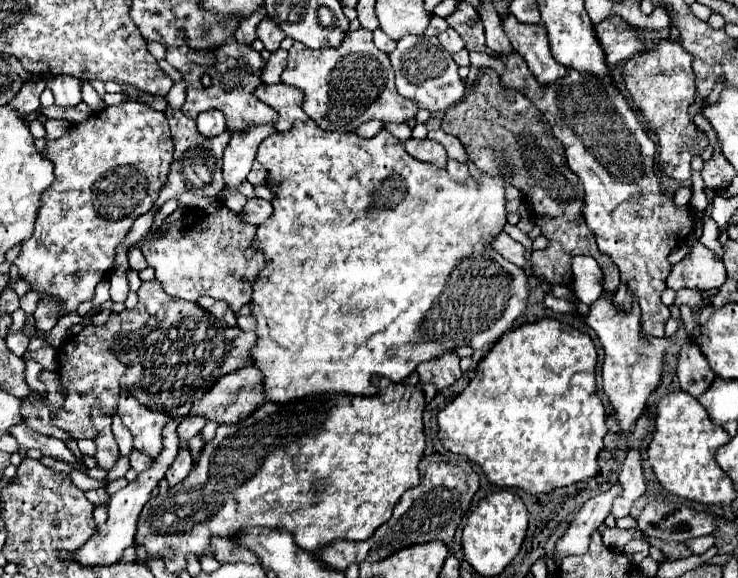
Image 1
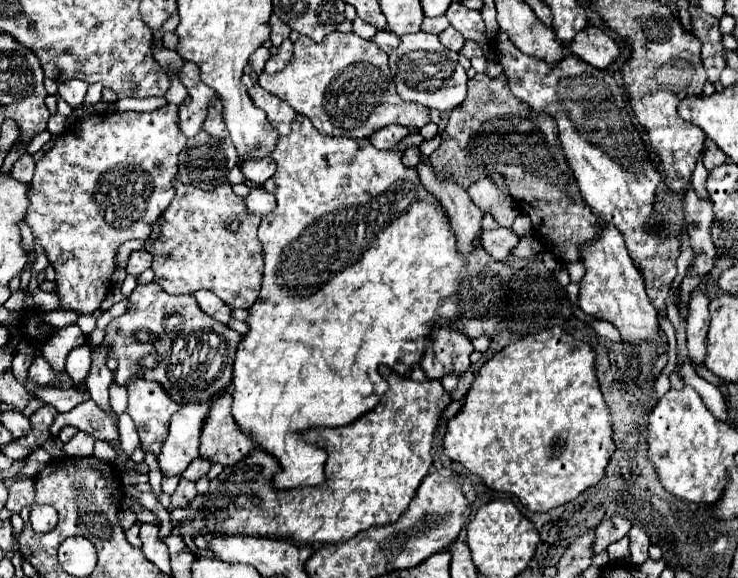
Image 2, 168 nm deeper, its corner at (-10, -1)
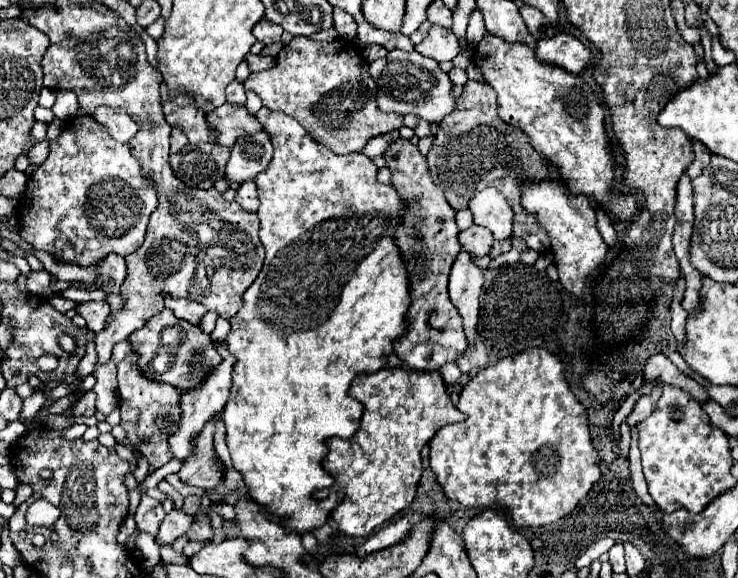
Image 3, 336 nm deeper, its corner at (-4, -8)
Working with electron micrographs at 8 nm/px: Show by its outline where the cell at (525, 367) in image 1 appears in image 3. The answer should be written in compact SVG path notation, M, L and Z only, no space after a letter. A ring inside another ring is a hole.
M532 348L518 352L514 356L506 356L502 360L498 360L496 364L492 366L486 366L482 368L460 392L460 402L458 402L458 410L464 412L468 418L460 424L450 424L450 426L444 426L442 430L438 430L438 434L430 440L430 468L434 470L436 474L436 480L438 484L444 488L444 494L448 498L454 498L458 500L462 506L468 506L468 508L488 508L488 506L502 506L502 508L508 508L512 518L514 518L514 524L516 528L530 528L530 526L544 526L544 524L550 524L550 522L556 522L560 520L562 516L570 514L576 504L590 492L592 484L600 478L600 458L598 458L598 452L594 450L592 446L592 436L590 436L590 428L588 428L588 420L586 420L586 410L584 406L578 402L578 398L574 396L574 392L570 390L570 384L566 382L566 366L564 362L560 360L560 356L548 352L546 348Z

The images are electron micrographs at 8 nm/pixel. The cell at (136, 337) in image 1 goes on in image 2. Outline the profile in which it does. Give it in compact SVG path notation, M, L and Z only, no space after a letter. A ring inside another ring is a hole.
M148 283L132 291L128 311L106 327L102 345L108 345L108 355L118 359L116 383L126 385L130 377L158 381L182 405L210 399L232 383L234 355L240 339L240 333L210 319L192 295L172 297L162 287Z

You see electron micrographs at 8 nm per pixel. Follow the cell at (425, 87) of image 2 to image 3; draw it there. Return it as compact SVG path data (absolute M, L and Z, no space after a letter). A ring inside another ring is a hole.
M392 50L386 58L376 60L370 64L372 78L376 78L378 94L376 102L380 110L386 112L400 112L400 114L416 114L418 118L424 118L426 122L438 124L444 116L456 110L456 96L454 96L454 84L450 82L448 74L440 70L438 62L432 58L422 56L420 52L404 52L404 50Z

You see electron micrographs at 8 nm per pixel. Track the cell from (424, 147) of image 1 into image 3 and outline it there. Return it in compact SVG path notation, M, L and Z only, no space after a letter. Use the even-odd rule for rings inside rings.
M464 248L456 256L450 272L450 300L458 308L464 320L464 332L468 336L468 346L474 348L478 340L476 324L478 324L478 298L484 284L482 268L474 264L474 256Z

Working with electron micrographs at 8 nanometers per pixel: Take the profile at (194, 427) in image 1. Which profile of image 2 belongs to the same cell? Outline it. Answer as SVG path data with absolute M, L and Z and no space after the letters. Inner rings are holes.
M199 456L192 461L182 475L185 479L196 483L201 477L209 472L211 465L211 461Z

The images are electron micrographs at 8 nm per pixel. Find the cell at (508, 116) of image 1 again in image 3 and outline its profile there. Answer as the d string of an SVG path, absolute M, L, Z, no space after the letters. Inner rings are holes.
M468 80L462 96L458 98L458 108L438 126L432 150L428 154L430 176L434 184L444 190L446 200L454 210L464 210L476 192L484 190L486 186L494 186L506 196L510 208L514 210L514 236L524 238L528 248L548 254L552 252L548 232L538 224L536 214L526 212L520 204L520 186L524 182L546 180L548 166L530 144L530 138L520 128L502 122L496 112L496 92L488 84Z

